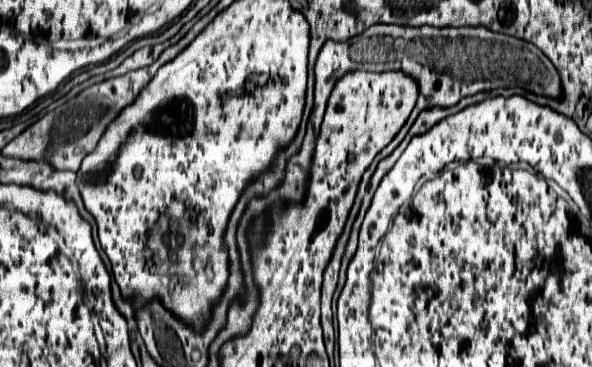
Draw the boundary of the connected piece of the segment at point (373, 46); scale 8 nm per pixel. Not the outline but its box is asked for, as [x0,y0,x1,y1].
[289,25,563,201]

